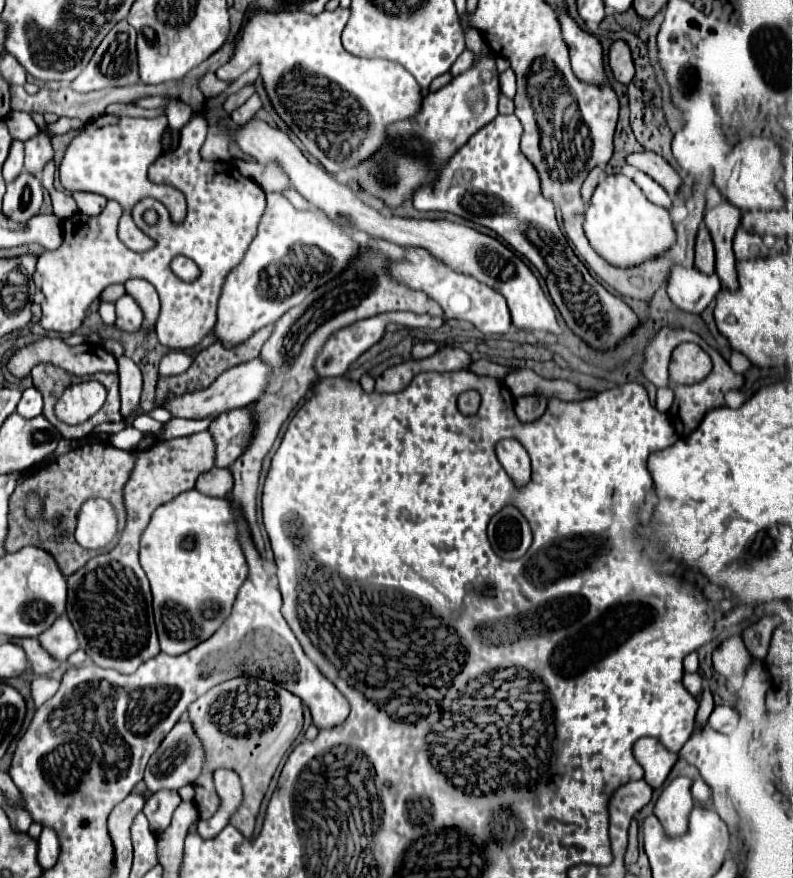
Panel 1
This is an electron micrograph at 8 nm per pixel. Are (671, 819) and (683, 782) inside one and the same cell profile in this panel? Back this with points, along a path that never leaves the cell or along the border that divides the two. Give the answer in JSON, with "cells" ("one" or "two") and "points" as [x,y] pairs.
{"cells":"one","points":[[667,806]]}

